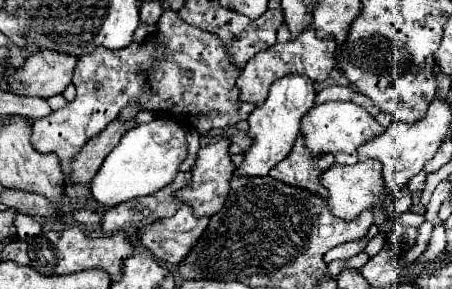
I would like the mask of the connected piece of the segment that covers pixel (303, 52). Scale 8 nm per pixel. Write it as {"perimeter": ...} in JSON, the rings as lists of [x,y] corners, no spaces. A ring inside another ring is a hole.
{"perimeter":[[[309,26],[305,28],[297,38],[285,42],[285,44],[273,44],[267,50],[257,52],[243,68],[243,72],[237,78],[237,86],[241,90],[241,100],[261,104],[269,92],[269,86],[273,80],[285,76],[285,74],[307,74],[311,80],[319,82],[329,76],[329,72],[335,68],[335,48],[337,42],[333,38],[323,38],[319,40],[315,36],[315,30]]]}

